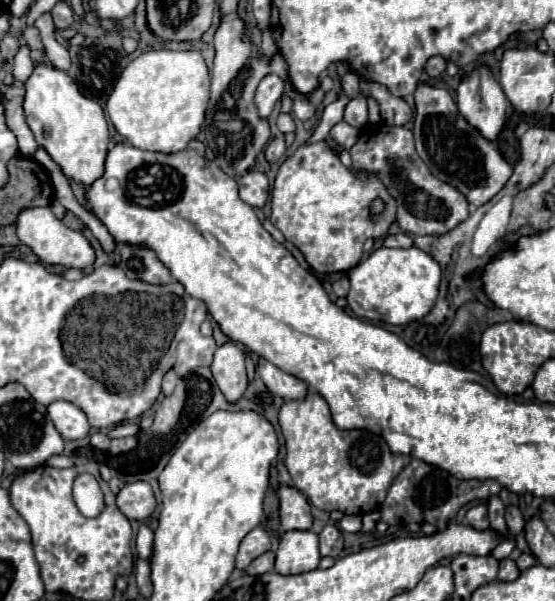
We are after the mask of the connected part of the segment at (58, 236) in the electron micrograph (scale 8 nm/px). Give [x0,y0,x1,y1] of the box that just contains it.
[16,208,94,270]

